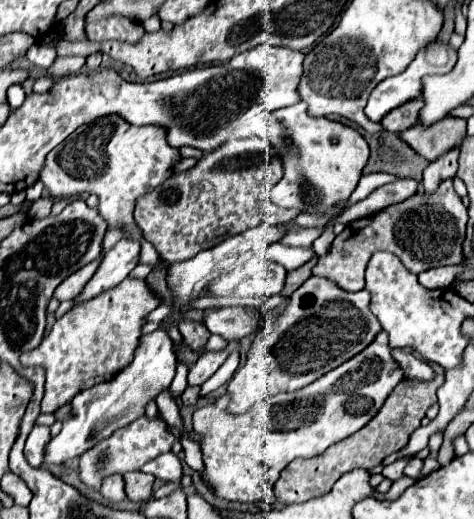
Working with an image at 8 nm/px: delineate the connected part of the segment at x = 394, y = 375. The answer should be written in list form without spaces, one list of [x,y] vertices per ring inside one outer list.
[[[380,331],[374,341],[364,351],[342,363],[340,367],[332,369],[328,375],[322,375],[320,381],[302,387],[294,393],[280,393],[274,397],[268,397],[264,403],[256,403],[250,411],[242,415],[234,415],[228,411],[230,396],[225,393],[214,403],[204,405],[196,409],[194,413],[194,433],[200,435],[200,445],[204,447],[204,481],[208,481],[214,487],[214,493],[222,499],[230,501],[242,501],[242,503],[254,503],[254,501],[274,501],[274,483],[280,477],[280,471],[298,457],[316,457],[322,455],[330,445],[346,439],[348,435],[356,433],[360,427],[364,427],[384,405],[386,397],[394,391],[394,387],[404,379],[404,373],[400,365],[394,361],[390,347],[388,347],[388,335],[386,331]]]

